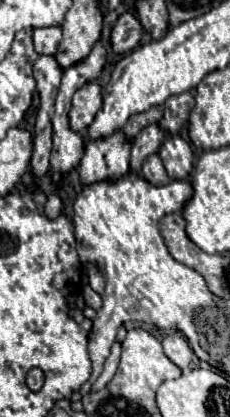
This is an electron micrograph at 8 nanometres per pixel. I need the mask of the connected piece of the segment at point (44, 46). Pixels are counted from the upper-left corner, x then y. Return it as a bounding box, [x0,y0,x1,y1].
[33,25,61,55]

